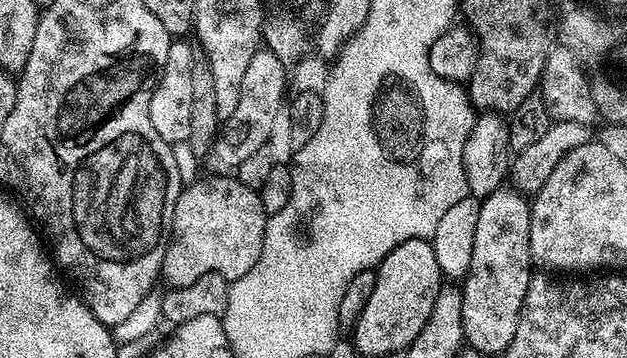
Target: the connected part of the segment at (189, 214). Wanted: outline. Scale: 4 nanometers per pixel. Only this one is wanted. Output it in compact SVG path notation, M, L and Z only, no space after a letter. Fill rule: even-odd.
M218 174L215 178L199 177L197 181L183 188L176 200L170 244L166 247L166 255L162 261L161 281L166 281L165 285L170 288L187 286L213 270L228 280L244 276L244 272L248 272L248 268L252 268L256 260L260 260L267 217L258 191L248 188L236 176L225 178L224 175Z

